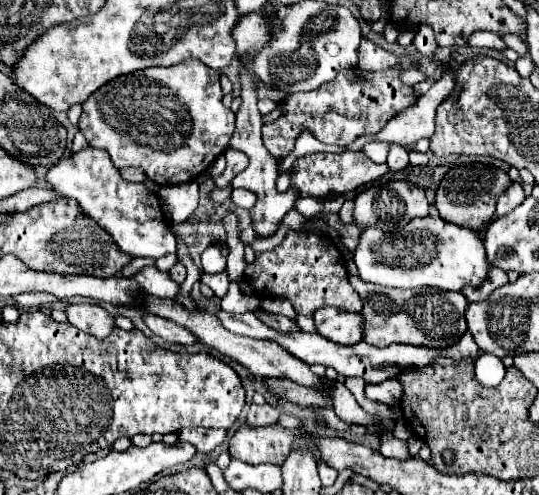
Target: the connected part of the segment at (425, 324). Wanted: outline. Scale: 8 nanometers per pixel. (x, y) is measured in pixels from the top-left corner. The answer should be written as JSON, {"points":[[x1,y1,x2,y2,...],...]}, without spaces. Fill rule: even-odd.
{"points":[[349,271,349,281,363,299,361,313,365,317,365,341,375,347,387,347,391,343,447,347,467,331,465,309,469,303,463,297,463,293,439,291,435,287,421,287,421,289,383,287,377,283,361,281,355,271]]}

